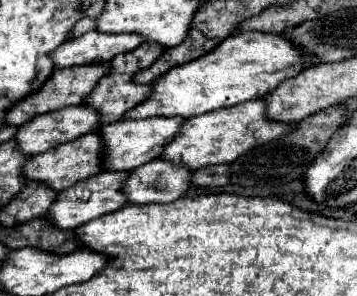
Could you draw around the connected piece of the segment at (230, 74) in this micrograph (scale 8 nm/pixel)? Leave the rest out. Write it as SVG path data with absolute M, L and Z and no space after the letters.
M233 33L217 45L217 49L205 53L197 61L177 65L151 83L151 93L129 109L123 119L147 119L147 117L181 117L189 119L201 113L209 113L221 107L261 99L281 81L295 77L305 69L301 51L289 43L283 35L267 33Z

